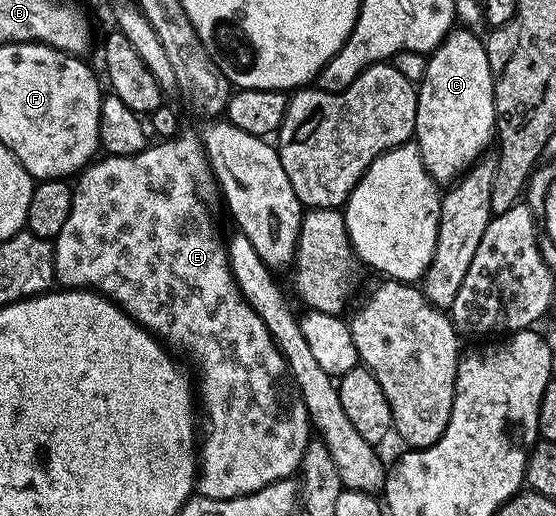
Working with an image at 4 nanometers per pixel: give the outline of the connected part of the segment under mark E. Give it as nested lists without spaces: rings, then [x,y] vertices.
[[[191,132],[164,139],[162,142],[152,143],[144,152],[136,156],[108,156],[96,159],[78,173],[77,181],[73,188],[73,210],[69,210],[69,218],[61,234],[54,238],[55,246],[55,278],[63,288],[85,288],[94,290],[107,296],[122,308],[132,320],[146,328],[152,336],[158,338],[168,349],[176,353],[188,352],[195,359],[199,367],[199,380],[197,376],[197,400],[201,405],[201,447],[197,452],[197,492],[200,496],[209,498],[233,498],[241,494],[253,494],[253,490],[261,490],[261,486],[269,486],[269,482],[277,482],[294,477],[299,470],[299,463],[303,460],[303,452],[313,436],[311,419],[307,416],[305,402],[299,395],[288,371],[287,359],[280,354],[265,322],[249,306],[249,302],[241,294],[237,282],[231,273],[231,259],[227,256],[227,245],[224,237],[219,237],[203,200],[199,197],[199,184],[209,180],[207,155],[203,149],[202,139]]]

